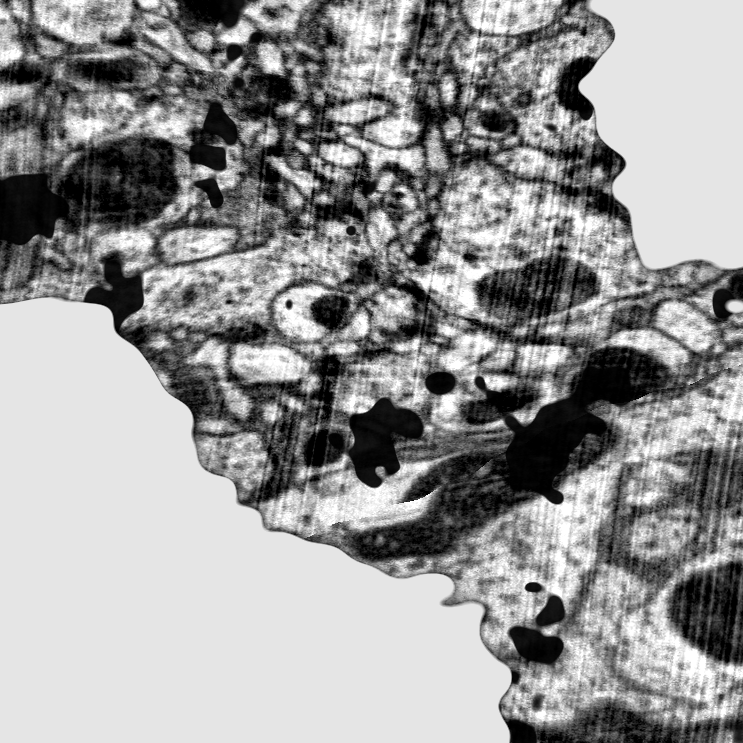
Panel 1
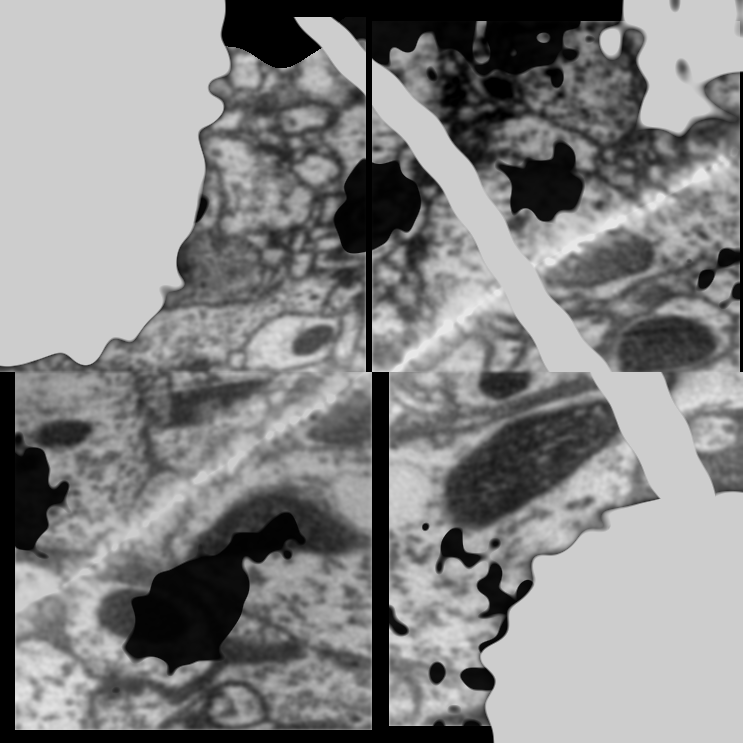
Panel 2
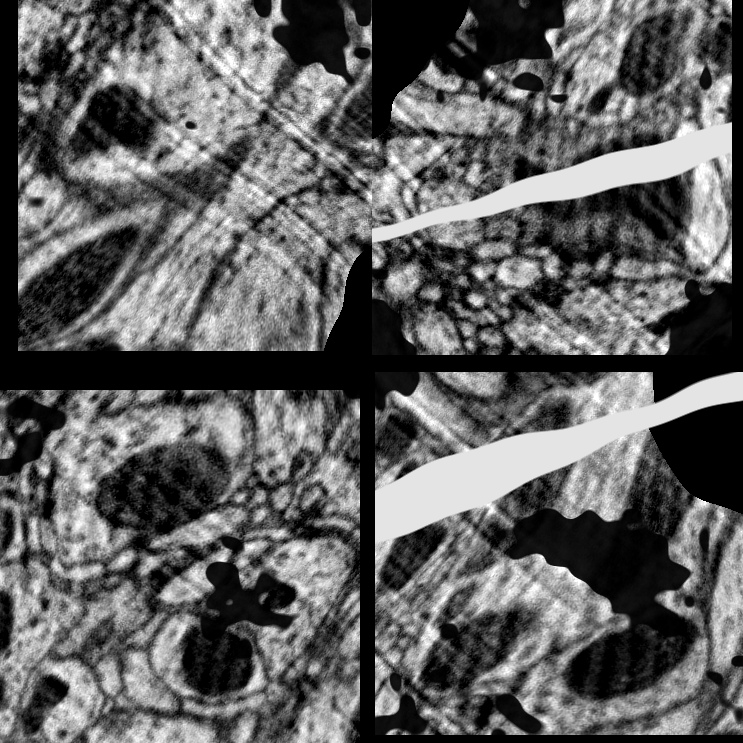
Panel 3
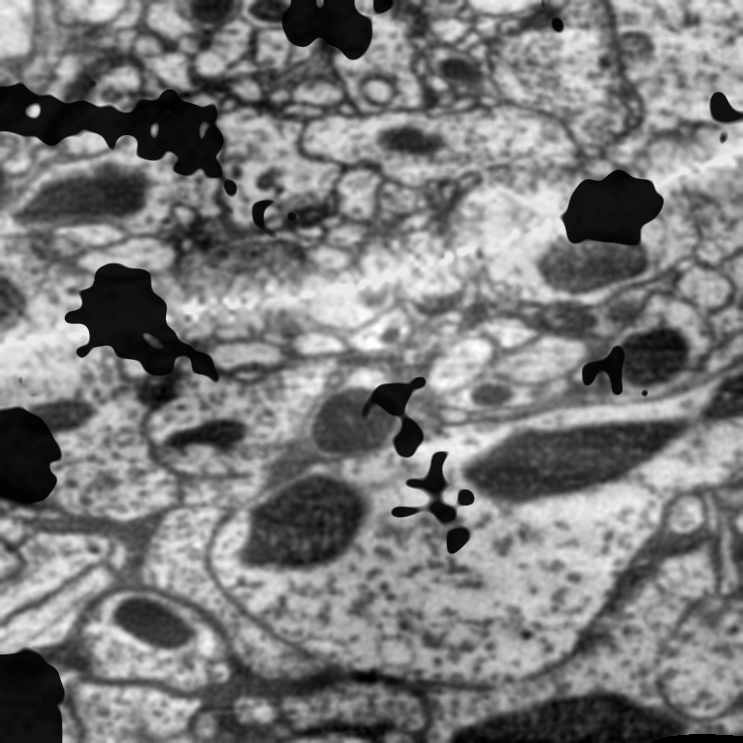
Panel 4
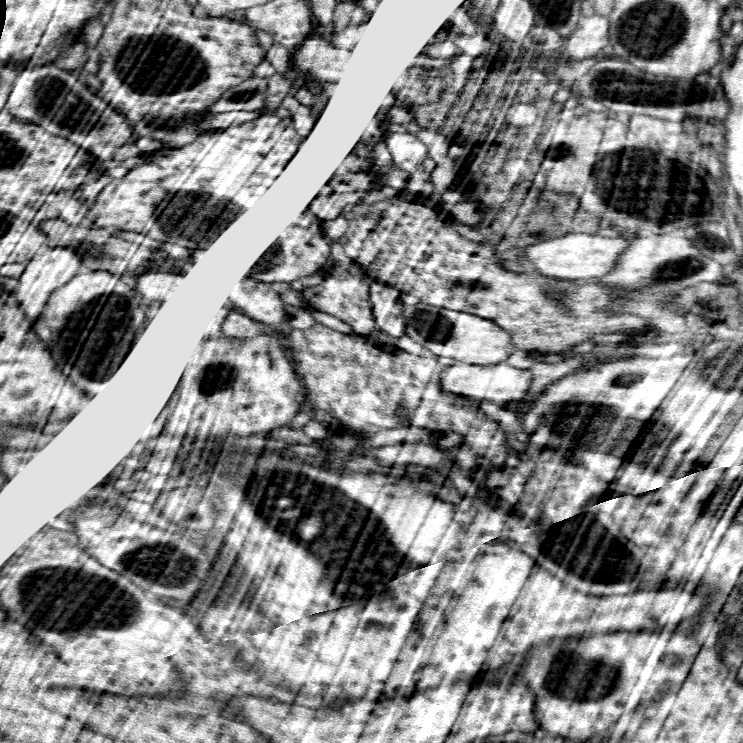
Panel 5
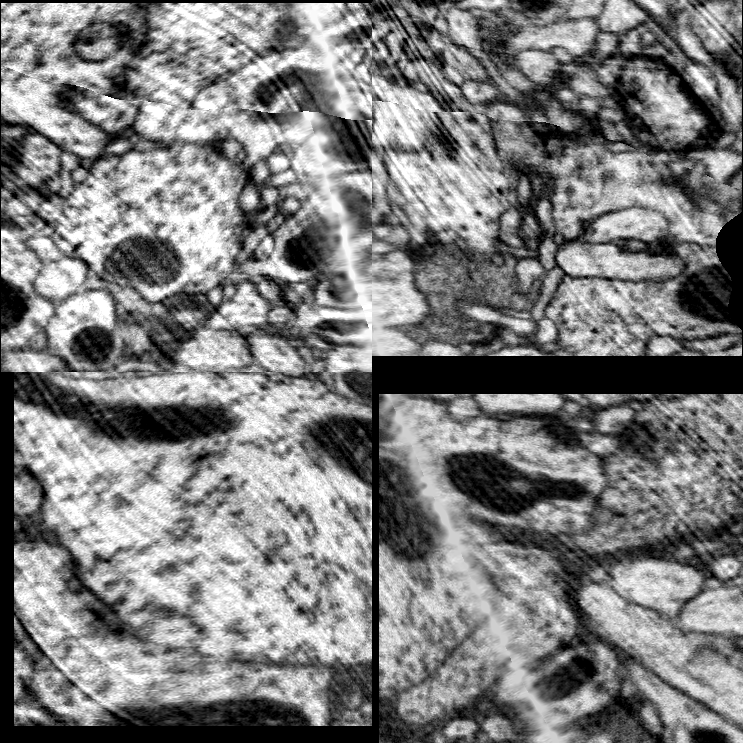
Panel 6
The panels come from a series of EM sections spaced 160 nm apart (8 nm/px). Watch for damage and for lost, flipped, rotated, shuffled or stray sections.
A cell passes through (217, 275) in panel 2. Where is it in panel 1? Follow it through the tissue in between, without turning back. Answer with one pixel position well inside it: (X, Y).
(255, 209)

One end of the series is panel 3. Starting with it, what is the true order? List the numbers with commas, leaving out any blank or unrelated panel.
3, 5, 1, 2, 4, 6

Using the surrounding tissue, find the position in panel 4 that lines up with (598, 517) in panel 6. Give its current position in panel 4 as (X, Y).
(136, 475)

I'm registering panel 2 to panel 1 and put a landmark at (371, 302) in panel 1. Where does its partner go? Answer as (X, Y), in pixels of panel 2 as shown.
(353, 325)

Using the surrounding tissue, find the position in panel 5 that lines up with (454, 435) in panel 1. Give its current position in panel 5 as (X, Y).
(291, 425)

